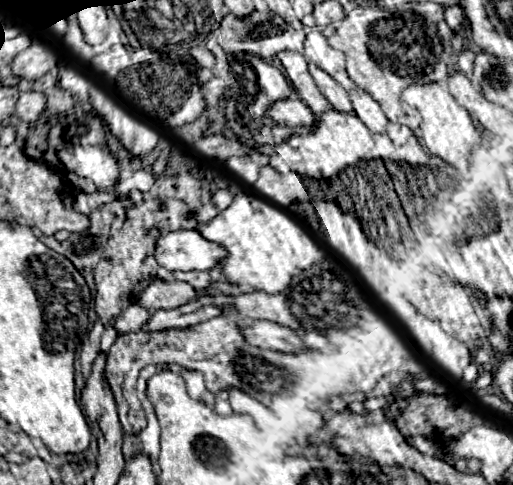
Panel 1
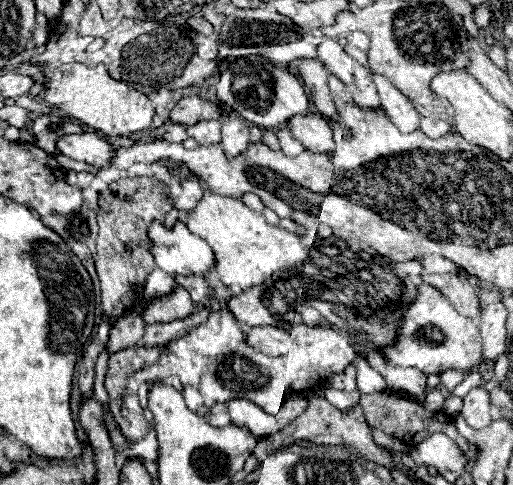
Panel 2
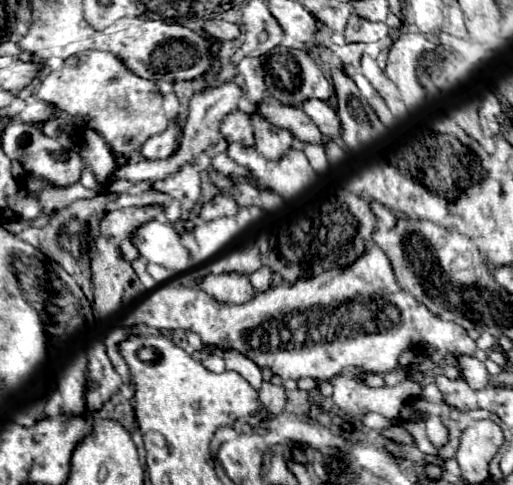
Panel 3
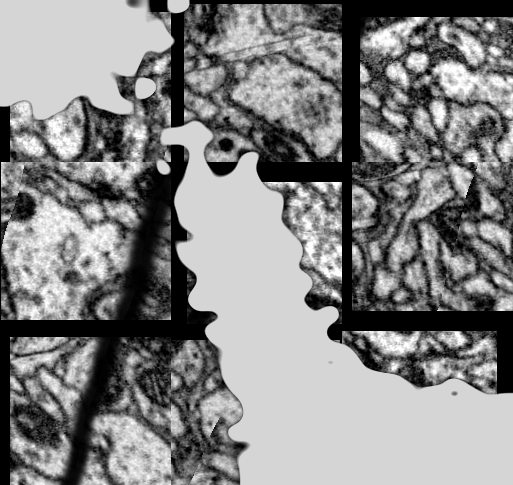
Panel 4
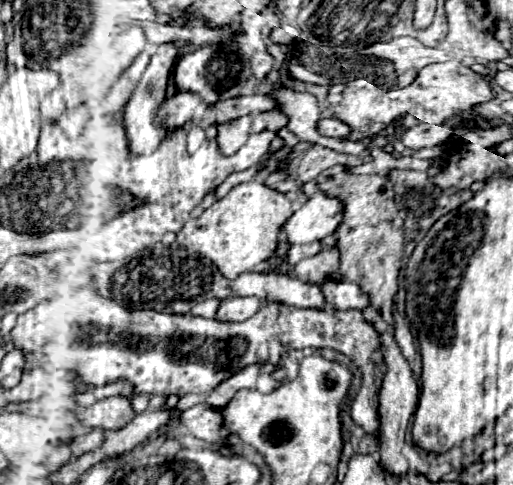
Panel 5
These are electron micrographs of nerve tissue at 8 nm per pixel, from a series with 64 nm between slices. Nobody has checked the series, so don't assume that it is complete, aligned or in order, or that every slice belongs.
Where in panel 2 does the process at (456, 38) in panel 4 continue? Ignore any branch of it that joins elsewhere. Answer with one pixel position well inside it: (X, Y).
(476, 407)

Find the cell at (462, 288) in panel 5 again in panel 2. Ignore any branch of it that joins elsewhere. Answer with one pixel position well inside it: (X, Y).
(16, 331)

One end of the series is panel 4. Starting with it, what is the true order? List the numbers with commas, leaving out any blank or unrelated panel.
4, 3, 5, 1, 2

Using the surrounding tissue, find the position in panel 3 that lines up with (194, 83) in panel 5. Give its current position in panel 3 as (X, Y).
(314, 96)

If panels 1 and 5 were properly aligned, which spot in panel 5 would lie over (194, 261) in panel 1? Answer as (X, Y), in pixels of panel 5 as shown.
(295, 238)

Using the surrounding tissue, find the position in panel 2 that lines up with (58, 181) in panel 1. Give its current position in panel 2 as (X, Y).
(46, 161)

